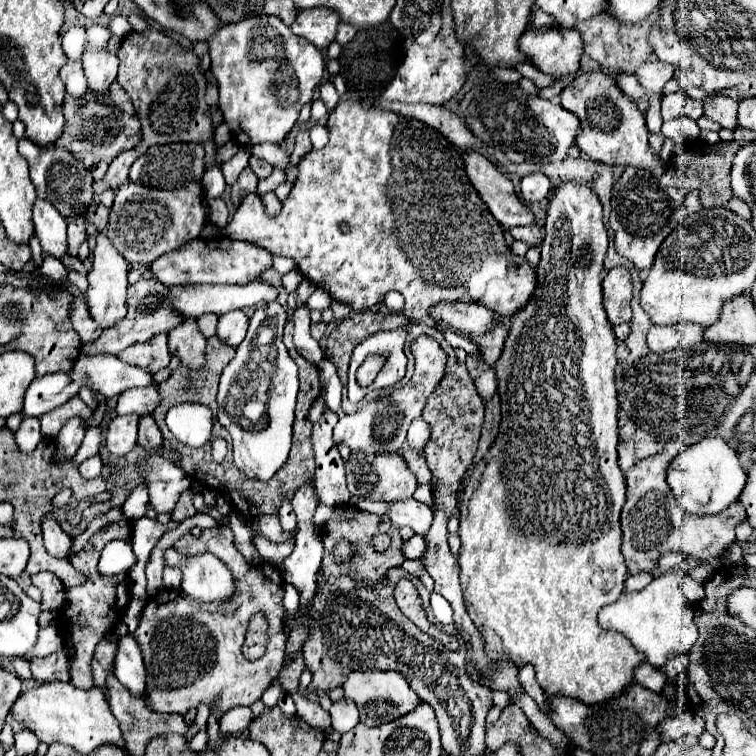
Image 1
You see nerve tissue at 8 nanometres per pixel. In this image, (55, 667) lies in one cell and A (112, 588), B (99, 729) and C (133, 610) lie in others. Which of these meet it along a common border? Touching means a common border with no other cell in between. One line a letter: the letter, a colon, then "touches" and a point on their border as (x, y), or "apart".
A: touches (68, 664)
B: touches (54, 680)
C: apart

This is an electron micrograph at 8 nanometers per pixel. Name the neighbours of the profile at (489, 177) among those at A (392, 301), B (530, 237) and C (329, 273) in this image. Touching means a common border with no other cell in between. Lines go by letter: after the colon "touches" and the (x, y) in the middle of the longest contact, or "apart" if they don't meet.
A: apart
B: touches (521, 226)
C: touches (479, 195)

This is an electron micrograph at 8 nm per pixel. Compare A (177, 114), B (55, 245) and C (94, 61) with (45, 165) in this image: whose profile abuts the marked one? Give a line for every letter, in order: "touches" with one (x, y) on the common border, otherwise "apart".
A: touches (87, 207)
B: touches (53, 207)
C: apart

